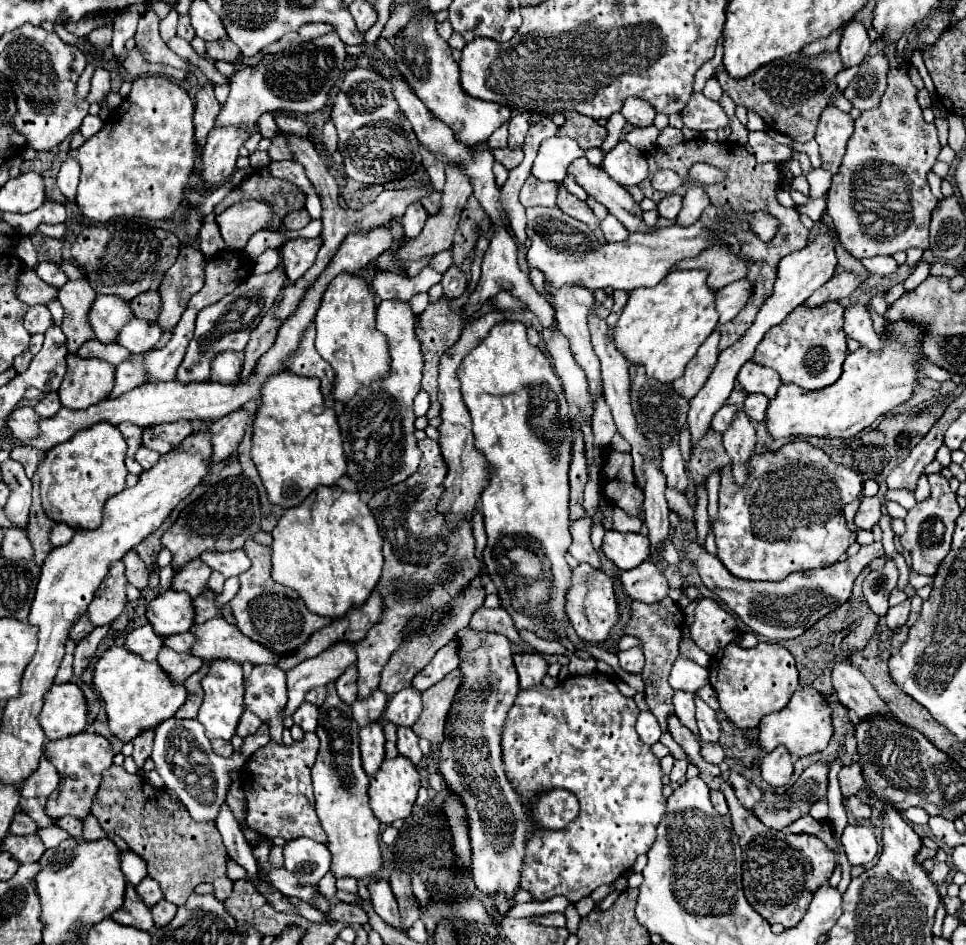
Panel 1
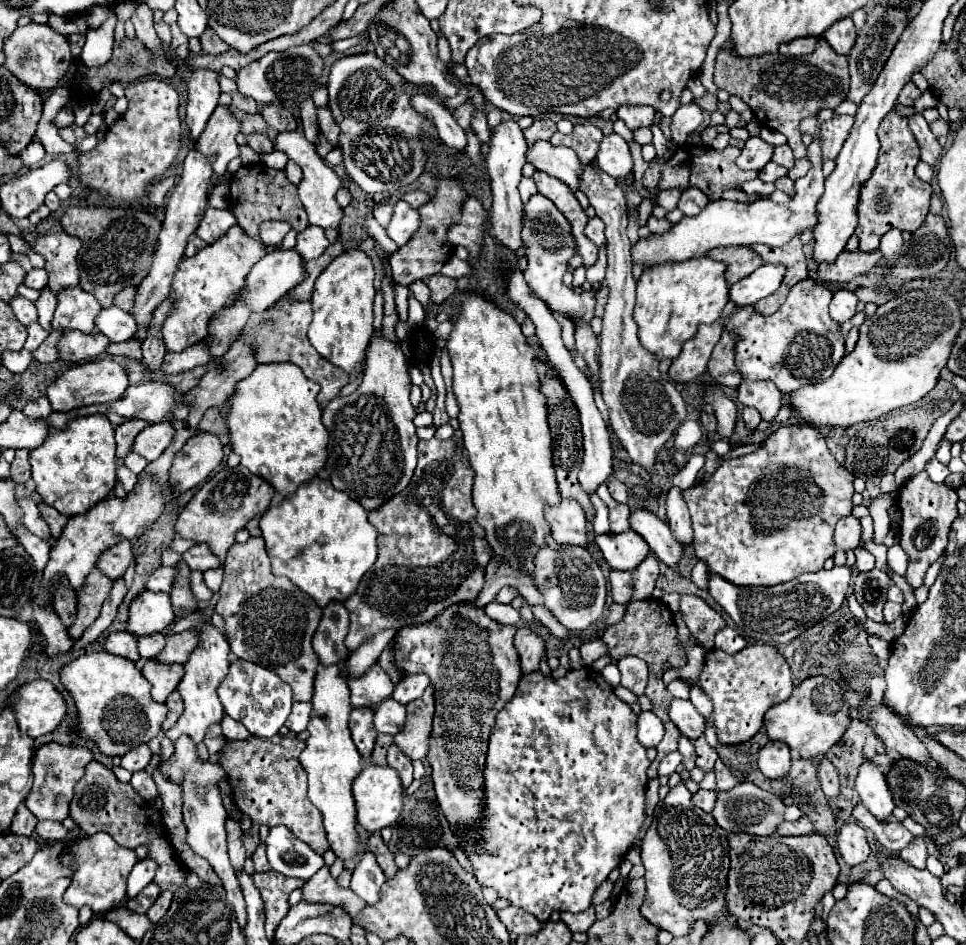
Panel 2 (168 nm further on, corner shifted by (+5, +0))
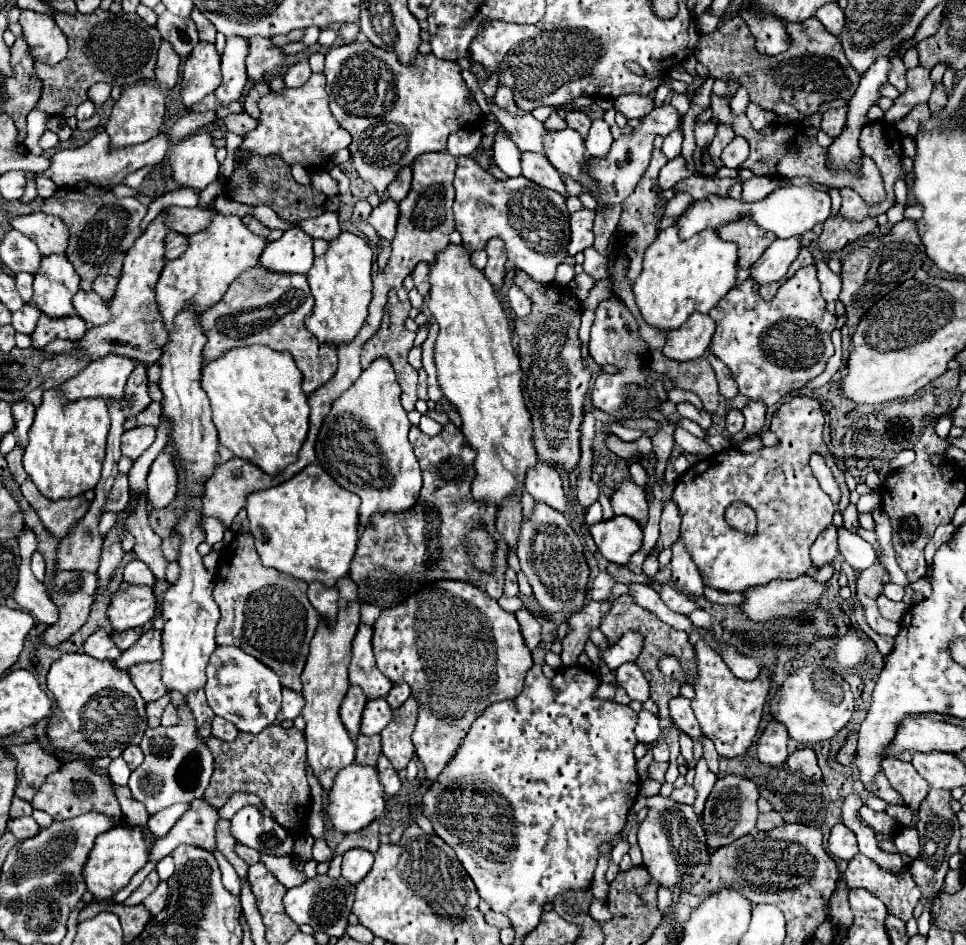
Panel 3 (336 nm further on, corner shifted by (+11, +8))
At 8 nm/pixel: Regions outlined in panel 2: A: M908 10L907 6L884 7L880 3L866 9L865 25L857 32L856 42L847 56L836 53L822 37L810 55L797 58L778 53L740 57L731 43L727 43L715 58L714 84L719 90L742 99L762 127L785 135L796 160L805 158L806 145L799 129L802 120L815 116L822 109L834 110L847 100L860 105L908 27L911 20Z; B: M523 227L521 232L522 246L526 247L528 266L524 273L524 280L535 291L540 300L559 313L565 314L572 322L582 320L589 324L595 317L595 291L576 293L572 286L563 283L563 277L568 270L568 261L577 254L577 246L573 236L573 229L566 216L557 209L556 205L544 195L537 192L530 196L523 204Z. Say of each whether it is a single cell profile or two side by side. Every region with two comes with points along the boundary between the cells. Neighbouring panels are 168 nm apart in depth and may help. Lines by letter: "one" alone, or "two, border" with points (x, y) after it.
A: two, border (847, 56), (850, 78), (847, 99)
B: one

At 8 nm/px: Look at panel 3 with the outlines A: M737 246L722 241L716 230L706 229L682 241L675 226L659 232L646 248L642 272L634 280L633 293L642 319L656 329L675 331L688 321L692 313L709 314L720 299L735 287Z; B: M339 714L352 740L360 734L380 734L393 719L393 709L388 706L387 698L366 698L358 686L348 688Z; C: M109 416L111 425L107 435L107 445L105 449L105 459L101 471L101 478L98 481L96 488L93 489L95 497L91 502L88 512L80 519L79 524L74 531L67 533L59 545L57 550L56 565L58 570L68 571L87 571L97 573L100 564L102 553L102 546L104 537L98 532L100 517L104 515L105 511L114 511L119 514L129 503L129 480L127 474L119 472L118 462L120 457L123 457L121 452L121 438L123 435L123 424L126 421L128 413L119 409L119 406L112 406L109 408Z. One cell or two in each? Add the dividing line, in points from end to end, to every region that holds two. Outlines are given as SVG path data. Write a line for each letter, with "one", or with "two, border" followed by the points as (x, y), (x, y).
A: one
B: two, border (368, 698), (361, 713), (359, 727), (361, 733)
C: two, border (119, 472), (112, 481), (111, 490), (103, 506), (105, 510)

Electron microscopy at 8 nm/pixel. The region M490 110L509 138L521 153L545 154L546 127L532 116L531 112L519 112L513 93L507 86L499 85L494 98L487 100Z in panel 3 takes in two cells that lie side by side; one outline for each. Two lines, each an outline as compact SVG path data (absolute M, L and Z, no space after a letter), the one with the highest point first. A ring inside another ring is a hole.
M499 85L491 101L493 101L495 107L499 107L502 110L508 110L510 114L519 114L519 109L516 107L513 93L507 86Z
M487 100L490 110L499 121L509 138L518 147L521 153L536 152L545 154L546 127L543 122L532 116L531 112L519 112L510 114L508 110L495 107L493 101Z

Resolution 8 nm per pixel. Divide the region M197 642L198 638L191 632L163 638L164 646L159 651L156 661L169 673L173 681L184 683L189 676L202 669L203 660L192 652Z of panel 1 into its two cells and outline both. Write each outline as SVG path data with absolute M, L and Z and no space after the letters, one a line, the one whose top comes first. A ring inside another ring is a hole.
M191 632L179 633L178 635L163 638L164 646L174 649L179 653L189 653L192 652L194 644L198 642L198 638L195 637L195 634Z
M167 646L161 648L156 661L177 683L184 683L204 665L203 660L193 655L193 652L179 653Z

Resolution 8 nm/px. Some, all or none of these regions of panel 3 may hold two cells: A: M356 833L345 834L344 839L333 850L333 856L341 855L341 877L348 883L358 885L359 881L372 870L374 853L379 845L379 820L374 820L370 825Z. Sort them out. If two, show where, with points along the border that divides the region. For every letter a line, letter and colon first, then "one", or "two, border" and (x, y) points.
A: two, border (373, 854), (367, 849), (355, 847), (346, 850), (341, 855)

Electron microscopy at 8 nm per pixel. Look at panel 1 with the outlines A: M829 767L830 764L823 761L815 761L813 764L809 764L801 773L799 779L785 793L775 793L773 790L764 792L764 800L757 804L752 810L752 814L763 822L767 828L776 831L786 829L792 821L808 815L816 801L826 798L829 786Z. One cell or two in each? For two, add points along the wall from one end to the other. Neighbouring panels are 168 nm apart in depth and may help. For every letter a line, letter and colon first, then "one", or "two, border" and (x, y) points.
A: one

